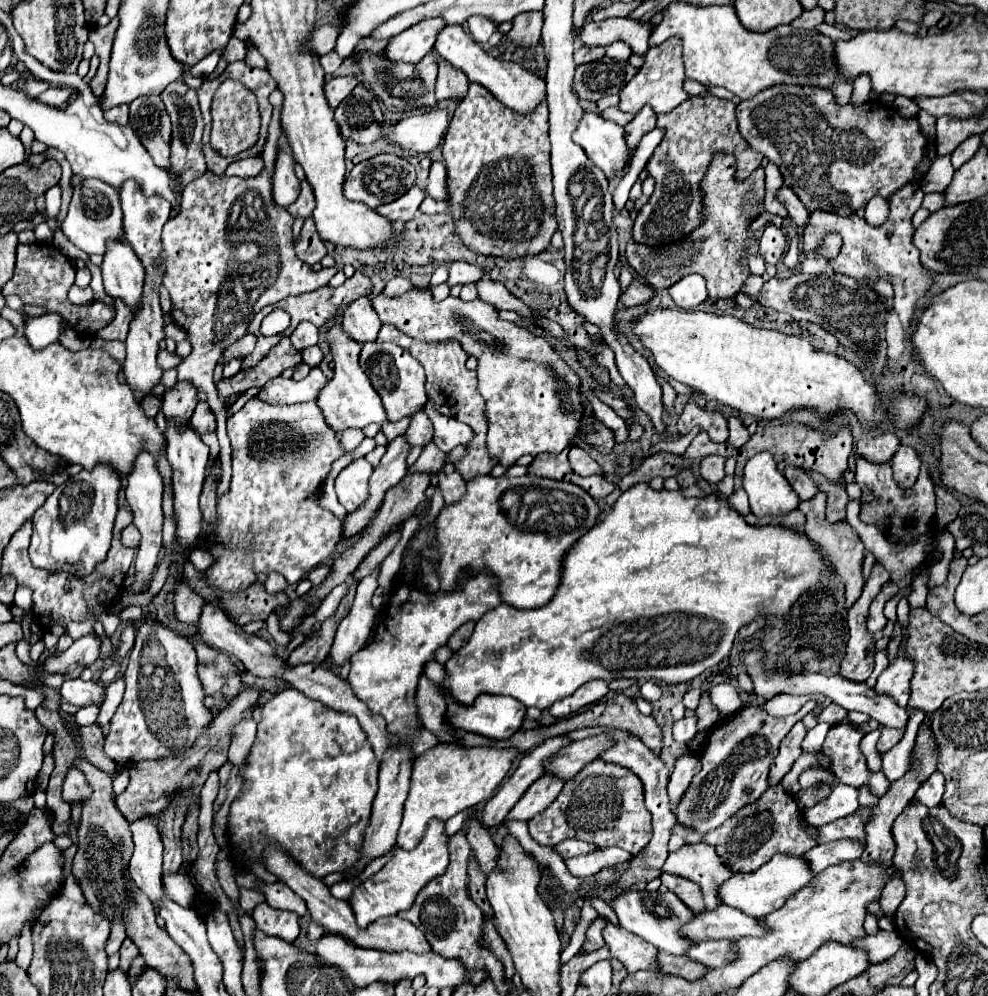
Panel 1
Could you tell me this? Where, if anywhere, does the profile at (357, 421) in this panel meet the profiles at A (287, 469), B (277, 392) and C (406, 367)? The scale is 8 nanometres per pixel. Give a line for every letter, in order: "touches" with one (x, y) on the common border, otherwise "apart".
A: touches (324, 419)
B: touches (320, 391)
C: touches (372, 384)

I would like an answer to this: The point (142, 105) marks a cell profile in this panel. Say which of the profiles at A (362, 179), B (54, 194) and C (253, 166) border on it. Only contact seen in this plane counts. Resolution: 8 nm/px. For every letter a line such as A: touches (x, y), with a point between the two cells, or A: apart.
A: apart
B: apart
C: apart

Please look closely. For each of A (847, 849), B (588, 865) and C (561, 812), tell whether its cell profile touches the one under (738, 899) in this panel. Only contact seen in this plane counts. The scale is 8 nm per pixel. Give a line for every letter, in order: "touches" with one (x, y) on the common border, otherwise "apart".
A: touches (808, 865)
B: apart
C: apart

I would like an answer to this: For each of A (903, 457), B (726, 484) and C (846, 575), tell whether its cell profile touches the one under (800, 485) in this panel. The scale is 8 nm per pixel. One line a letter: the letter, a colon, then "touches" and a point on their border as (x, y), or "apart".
A: apart
B: apart
C: touches (810, 498)

